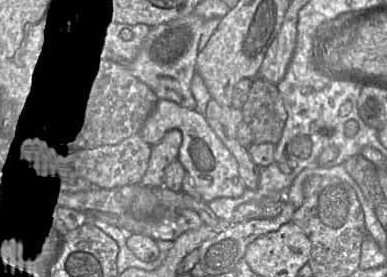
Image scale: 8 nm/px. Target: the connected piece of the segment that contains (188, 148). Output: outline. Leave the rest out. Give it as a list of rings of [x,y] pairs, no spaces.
[[[160,99],[139,133],[146,143],[154,146],[173,129],[178,129],[182,133],[182,144],[177,160],[194,180],[194,186],[205,202],[209,203],[221,197],[238,198],[244,194],[247,188],[240,177],[235,157],[210,127],[205,116],[196,110],[182,107],[170,100]]]

